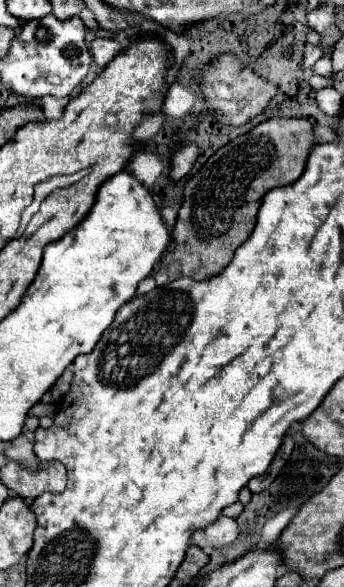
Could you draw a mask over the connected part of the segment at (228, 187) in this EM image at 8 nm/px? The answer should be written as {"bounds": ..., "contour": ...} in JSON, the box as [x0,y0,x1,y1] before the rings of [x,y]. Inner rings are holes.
{"bounds":[157,118,317,286],"contour":[[[271,118],[217,150],[185,184],[185,200],[173,228],[173,244],[161,258],[157,286],[179,276],[193,280],[217,276],[231,262],[235,250],[251,236],[263,196],[277,186],[299,180],[315,144],[317,138],[313,136],[313,124],[309,120]]]}

